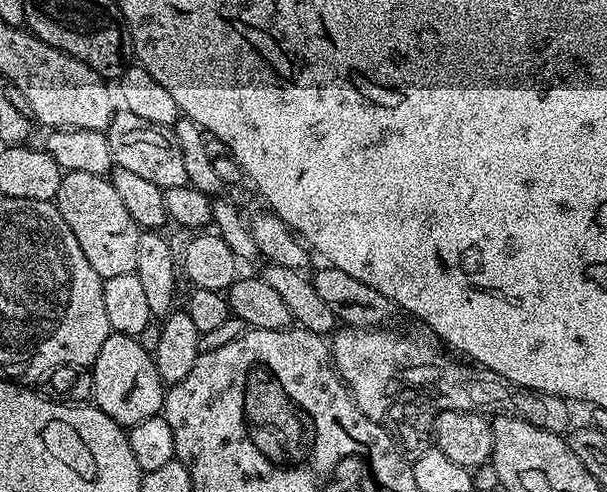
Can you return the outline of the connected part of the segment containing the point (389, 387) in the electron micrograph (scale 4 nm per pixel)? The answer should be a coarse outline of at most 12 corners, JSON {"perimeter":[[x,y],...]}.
{"perimeter":[[342,326],[332,355],[382,422],[398,391],[433,407],[571,431],[560,396],[515,388],[433,335]]}

